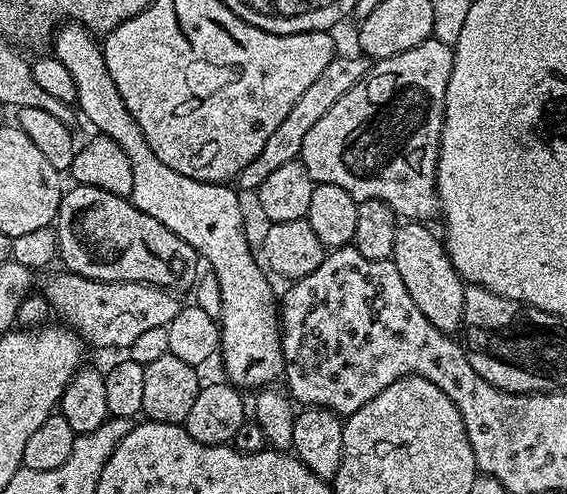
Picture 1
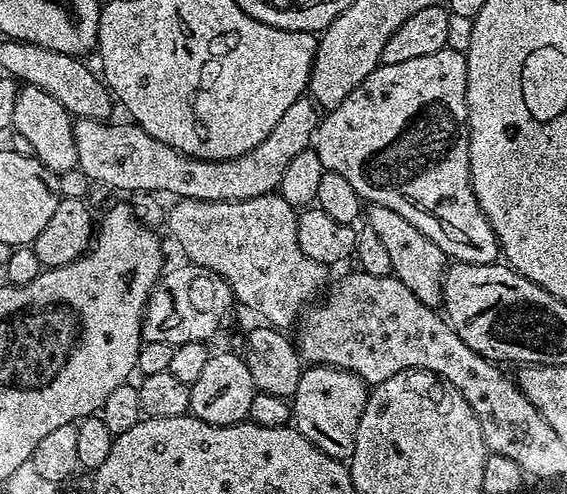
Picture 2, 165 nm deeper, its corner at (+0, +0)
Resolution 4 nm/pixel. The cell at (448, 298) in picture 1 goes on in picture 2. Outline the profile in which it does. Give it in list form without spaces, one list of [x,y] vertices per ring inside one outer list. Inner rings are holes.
[[[368,204],[366,224],[367,227],[374,230],[374,234],[378,234],[378,238],[386,246],[386,251],[390,253],[392,275],[402,282],[402,286],[411,290],[414,298],[418,298],[418,302],[439,309],[444,303],[446,257],[443,250],[433,240],[426,238],[426,234],[422,234],[422,230],[418,230],[418,226],[406,222],[406,218],[402,218],[402,214],[394,214],[394,210],[386,210],[386,206]]]

